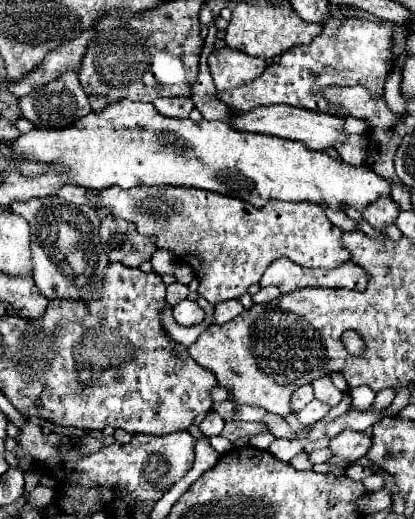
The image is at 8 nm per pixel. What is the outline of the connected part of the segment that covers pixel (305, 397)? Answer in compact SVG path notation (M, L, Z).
M302 385L300 389L294 391L292 395L292 411L300 411L302 407L306 407L310 401L314 399L314 393L312 393L312 385Z

